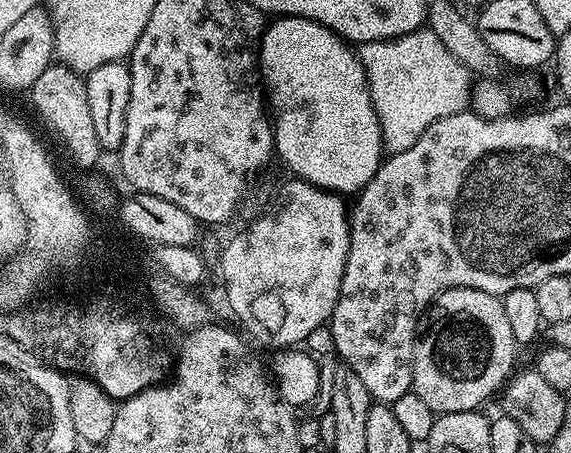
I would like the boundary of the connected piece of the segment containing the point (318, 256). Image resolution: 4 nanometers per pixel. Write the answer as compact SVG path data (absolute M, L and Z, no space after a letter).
M296 177L288 181L282 185L273 208L259 216L246 231L239 232L221 251L221 279L225 282L230 309L250 336L261 339L266 331L277 349L293 349L304 344L314 329L326 326L332 319L343 285L347 249L351 245L351 211L346 200L336 191L324 191Z

